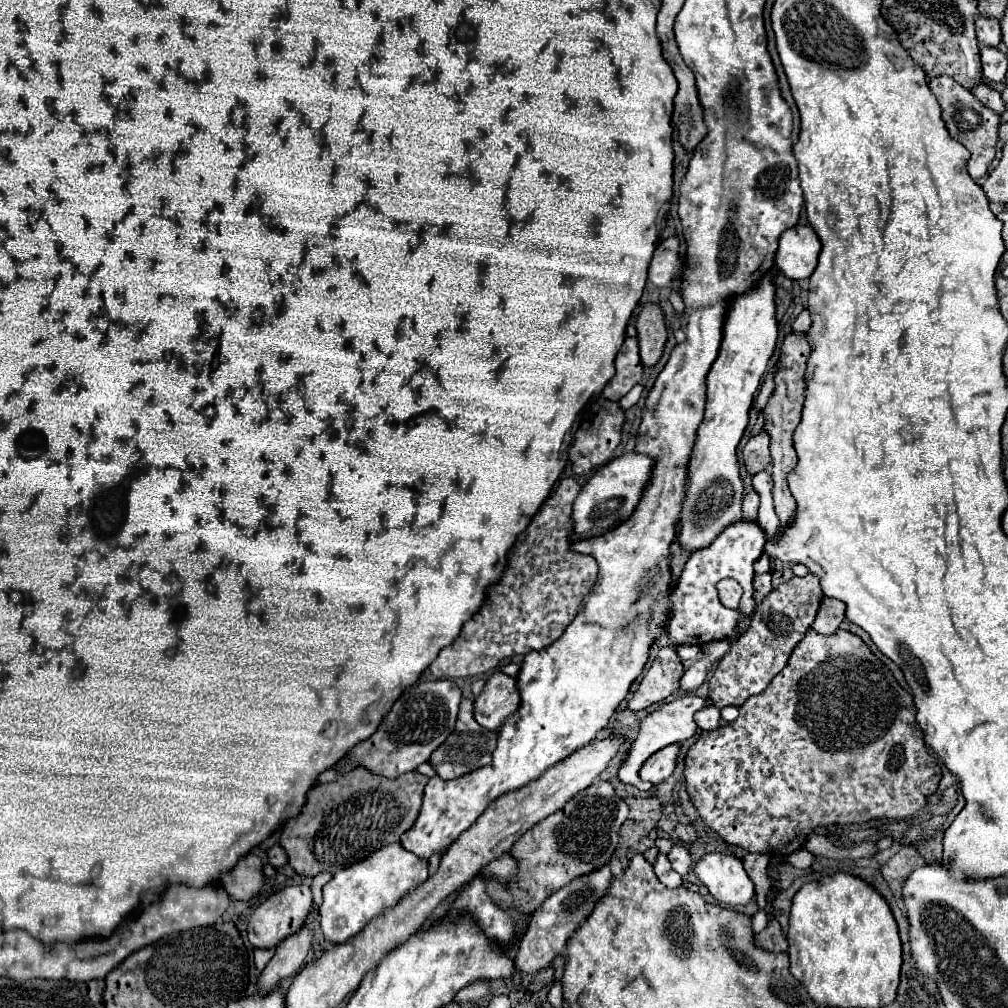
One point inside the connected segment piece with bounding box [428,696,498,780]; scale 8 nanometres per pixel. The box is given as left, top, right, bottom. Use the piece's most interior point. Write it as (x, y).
(469, 747)

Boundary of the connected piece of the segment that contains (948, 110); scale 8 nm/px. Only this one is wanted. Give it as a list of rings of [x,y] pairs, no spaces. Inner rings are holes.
[[[938,76],[930,80],[930,90],[936,96],[940,108],[942,108],[942,118],[946,122],[948,132],[952,134],[954,140],[962,142],[972,158],[968,160],[968,174],[978,180],[982,176],[986,176],[990,162],[994,160],[996,154],[996,138],[998,138],[998,124],[1000,124],[1000,116],[986,108],[984,104],[980,104],[980,100],[976,100],[966,88],[962,88],[960,84],[956,84],[952,78],[948,76]]]

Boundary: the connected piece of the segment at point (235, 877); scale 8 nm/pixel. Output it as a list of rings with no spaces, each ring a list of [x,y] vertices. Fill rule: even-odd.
[[[246,854],[230,872],[220,876],[220,882],[232,898],[250,900],[264,884],[262,860],[256,854]]]

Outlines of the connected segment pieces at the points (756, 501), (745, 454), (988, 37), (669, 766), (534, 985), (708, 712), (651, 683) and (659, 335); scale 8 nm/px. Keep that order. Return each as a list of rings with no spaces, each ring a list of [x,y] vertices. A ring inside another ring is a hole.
[[[752,490],[744,496],[744,504],[742,504],[742,512],[744,512],[744,520],[758,520],[758,506],[760,506],[760,498],[758,494]]]
[[[764,430],[760,434],[752,436],[742,450],[742,458],[744,458],[744,466],[750,474],[766,470],[772,462],[772,458],[770,458],[770,436]]]
[[[988,16],[976,18],[976,36],[978,36],[980,44],[996,48],[1002,42],[1000,22],[996,18],[988,18]]]
[[[670,744],[668,748],[662,748],[660,752],[652,754],[640,768],[638,776],[642,780],[648,780],[652,784],[664,782],[676,768],[676,758],[680,752],[680,744]]]
[[[548,967],[546,969],[541,970],[532,981],[532,983],[528,986],[527,992],[532,994],[539,991],[545,985],[552,983],[554,981],[554,968]]]
[[[706,706],[698,710],[694,718],[700,730],[714,730],[720,726],[720,710],[716,706]]]
[[[662,646],[652,660],[650,670],[644,674],[642,682],[638,684],[638,690],[628,700],[630,710],[644,710],[652,704],[658,704],[678,692],[680,678],[684,674],[684,666],[680,656],[674,648]]]
[[[658,304],[642,306],[636,328],[638,328],[636,338],[638,338],[638,346],[640,346],[640,360],[646,368],[650,368],[660,360],[666,338],[668,338],[662,308]]]

